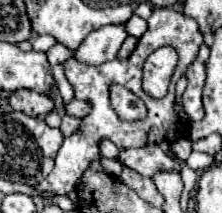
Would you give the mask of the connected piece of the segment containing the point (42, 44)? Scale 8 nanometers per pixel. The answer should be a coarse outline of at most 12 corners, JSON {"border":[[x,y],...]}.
{"border":[[50,34],[34,36],[32,46],[36,52],[48,52],[56,38]]}

